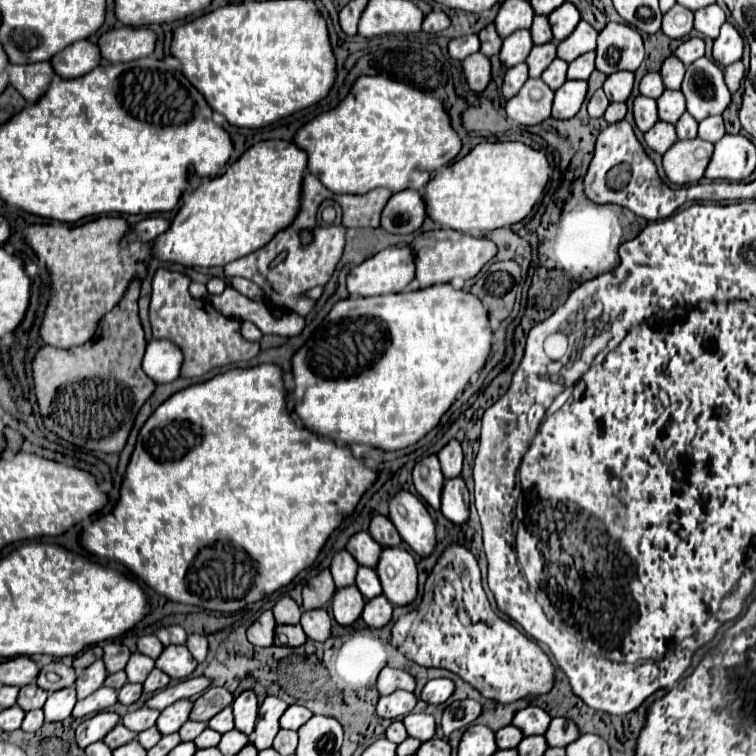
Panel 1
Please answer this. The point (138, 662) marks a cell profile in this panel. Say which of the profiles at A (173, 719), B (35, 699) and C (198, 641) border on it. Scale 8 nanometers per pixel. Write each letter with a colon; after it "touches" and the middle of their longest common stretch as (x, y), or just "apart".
A: apart
B: apart
C: apart

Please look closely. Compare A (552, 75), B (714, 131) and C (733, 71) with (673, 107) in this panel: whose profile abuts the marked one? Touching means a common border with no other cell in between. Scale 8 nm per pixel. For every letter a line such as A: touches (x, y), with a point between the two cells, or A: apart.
A: apart
B: apart
C: apart

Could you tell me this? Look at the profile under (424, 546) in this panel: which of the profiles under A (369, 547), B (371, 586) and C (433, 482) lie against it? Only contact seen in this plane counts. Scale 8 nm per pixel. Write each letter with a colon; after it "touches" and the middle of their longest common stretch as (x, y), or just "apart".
A: apart
B: apart
C: touches (423, 500)

